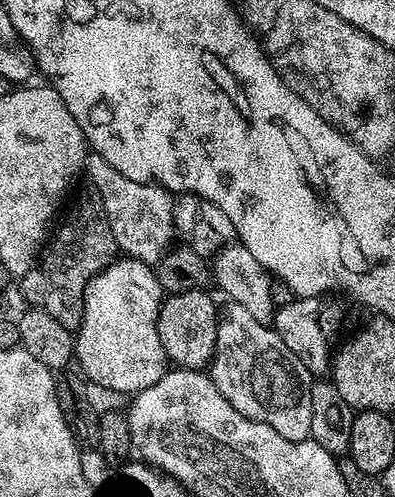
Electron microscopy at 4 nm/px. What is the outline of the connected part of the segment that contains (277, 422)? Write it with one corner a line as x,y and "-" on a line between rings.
235,304
223,307
216,323
216,351
210,363
212,383
250,420
270,424
286,440
305,442
311,437
311,397
313,373
304,361
273,330
263,326

